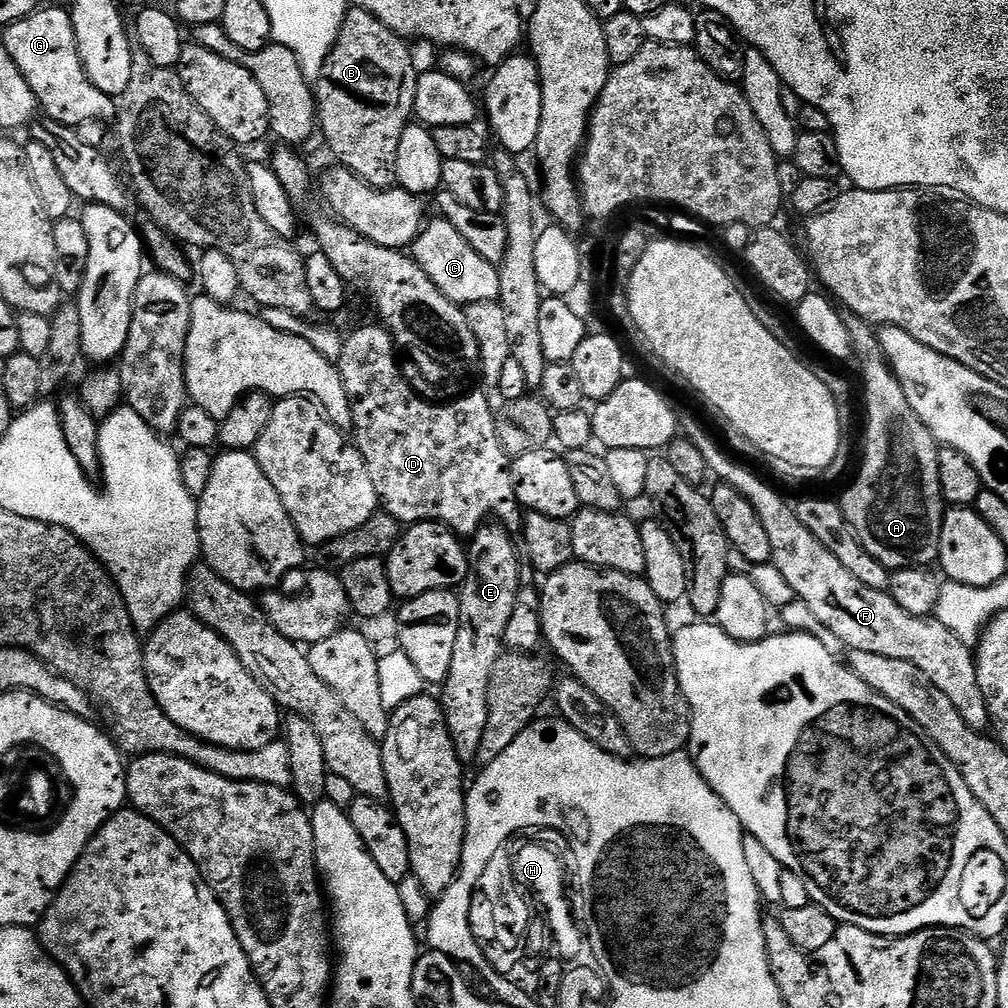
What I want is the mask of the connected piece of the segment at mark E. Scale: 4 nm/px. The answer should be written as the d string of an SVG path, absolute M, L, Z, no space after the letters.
M485 522L481 524L480 528L474 533L467 541L466 547L468 555L470 557L470 563L468 566L468 577L464 579L464 583L460 585L458 589L458 595L460 597L460 617L458 618L458 642L454 642L454 658L450 661L450 670L448 671L448 677L445 678L442 691L442 707L444 710L444 725L448 728L450 738L454 742L454 750L458 754L458 758L462 762L475 761L478 754L478 746L482 746L482 734L486 734L486 718L488 717L488 683L490 682L490 670L494 670L494 662L498 662L498 658L502 655L502 641L506 634L506 626L510 622L510 618L514 614L516 609L516 602L520 598L520 589L522 587L522 579L520 580L520 560L522 564L522 552L514 541L513 533L509 532L503 524L499 522Z

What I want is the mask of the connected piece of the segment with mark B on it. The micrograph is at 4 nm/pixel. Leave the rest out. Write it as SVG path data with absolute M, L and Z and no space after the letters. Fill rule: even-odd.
M352 6L344 13L342 30L322 66L322 74L314 82L318 128L323 143L337 156L339 163L375 188L391 188L396 184L398 142L416 111L418 71L407 48L405 37L397 36L374 14Z

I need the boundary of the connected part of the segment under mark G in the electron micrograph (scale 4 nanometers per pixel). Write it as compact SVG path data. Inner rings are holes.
M49 6L39 12L31 12L29 16L7 25L2 38L6 42L6 50L10 50L10 58L14 58L18 70L22 70L22 78L30 82L39 111L47 119L75 129L82 122L115 121L116 100L90 82L76 45L72 17L67 7Z

